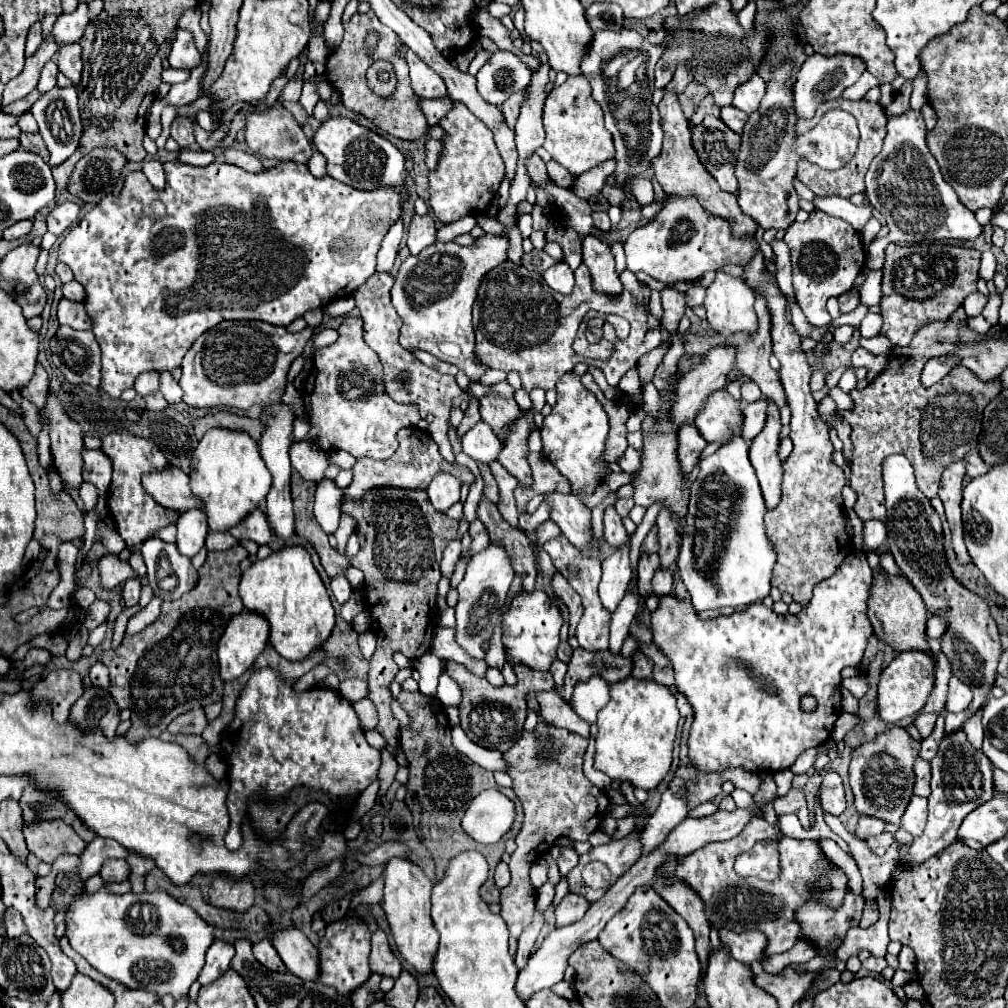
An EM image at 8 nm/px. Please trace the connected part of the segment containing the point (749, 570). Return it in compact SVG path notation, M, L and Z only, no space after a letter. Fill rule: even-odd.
M734 437L732 441L722 445L716 453L700 461L700 473L690 487L690 501L684 527L686 535L682 539L680 555L676 561L680 577L688 587L696 611L720 609L720 607L744 609L746 605L762 601L764 597L770 595L770 579L774 573L776 555L774 555L774 543L770 543L770 537L766 535L764 513L766 505L762 499L754 467L748 461L748 445L744 443L744 439ZM702 559L708 561L704 571L700 569Z

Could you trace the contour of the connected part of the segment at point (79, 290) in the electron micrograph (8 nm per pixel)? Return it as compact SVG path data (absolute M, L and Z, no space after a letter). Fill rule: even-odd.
M70 281L62 287L62 293L66 299L72 299L72 301L82 301L84 299L84 287L78 283L78 281Z

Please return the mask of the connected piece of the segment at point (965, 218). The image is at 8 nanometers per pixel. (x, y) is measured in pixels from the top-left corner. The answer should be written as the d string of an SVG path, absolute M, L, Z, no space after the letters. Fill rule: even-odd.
M906 111L902 115L888 115L886 139L882 151L866 173L866 195L874 209L878 209L890 227L888 243L916 243L916 241L938 241L938 239L976 239L982 233L974 213L966 209L954 189L942 179L940 167L926 147L926 125L920 111Z

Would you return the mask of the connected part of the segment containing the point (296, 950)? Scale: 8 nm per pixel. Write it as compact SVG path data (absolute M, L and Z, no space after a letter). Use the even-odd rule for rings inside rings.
M294 925L282 927L282 931L278 931L278 935L272 935L272 943L290 973L294 973L296 977L300 977L304 981L318 979L318 949L308 941L308 937L298 927L294 927Z

